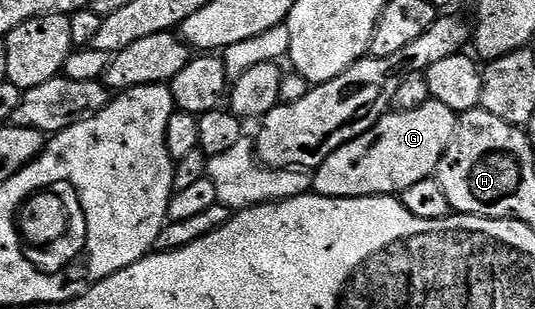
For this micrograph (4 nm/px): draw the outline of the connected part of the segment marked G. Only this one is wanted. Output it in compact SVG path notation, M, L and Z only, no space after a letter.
M437 101L421 104L413 112L392 109L361 136L337 148L313 171L313 190L323 198L378 198L399 196L417 180L432 177L449 140L453 140L456 111Z

